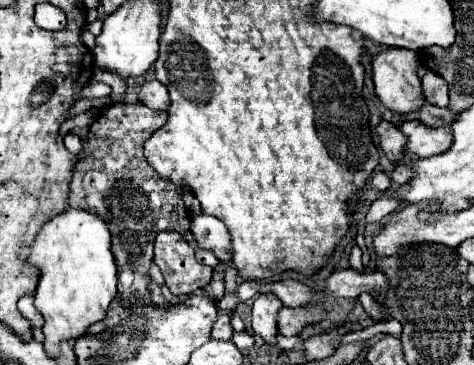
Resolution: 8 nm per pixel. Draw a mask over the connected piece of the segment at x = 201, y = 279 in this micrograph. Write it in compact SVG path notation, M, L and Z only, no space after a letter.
M161 231L155 237L155 263L161 269L165 283L173 295L183 295L183 293L191 295L203 289L211 281L211 275L213 275L213 269L209 269L207 265L201 265L195 259L193 247L183 239L181 233L175 233L175 231Z

